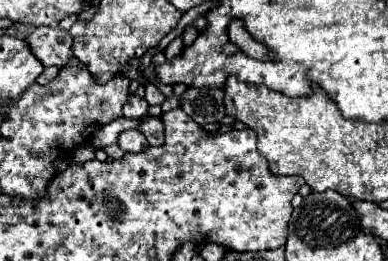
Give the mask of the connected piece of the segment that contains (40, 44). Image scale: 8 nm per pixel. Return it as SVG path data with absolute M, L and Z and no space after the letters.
M37 27L29 37L27 43L31 47L31 53L45 65L67 65L71 53L71 35L65 29L59 27Z

